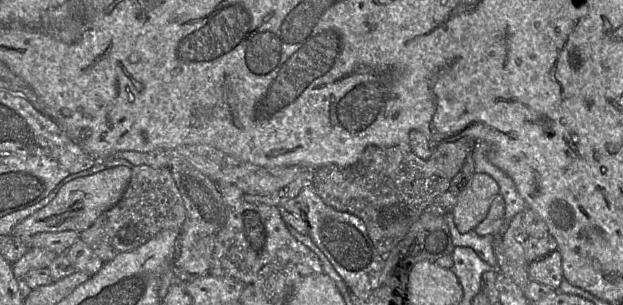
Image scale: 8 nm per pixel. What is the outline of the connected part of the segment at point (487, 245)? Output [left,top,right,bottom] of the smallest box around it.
[443,212,498,270]

